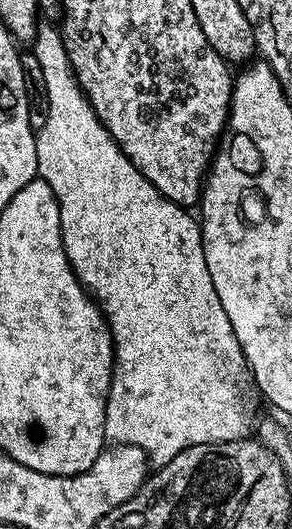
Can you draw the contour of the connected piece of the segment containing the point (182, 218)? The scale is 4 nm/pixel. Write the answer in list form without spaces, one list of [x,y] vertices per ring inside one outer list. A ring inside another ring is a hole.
[[[51,24],[40,25],[38,34],[35,35],[33,43],[33,53],[37,56],[37,61],[41,63],[41,72],[45,72],[45,89],[49,92],[49,116],[45,116],[45,128],[41,128],[35,136],[35,147],[37,148],[37,164],[39,165],[38,177],[44,182],[48,182],[55,193],[55,204],[59,207],[59,227],[61,228],[61,236],[63,237],[63,247],[65,248],[65,256],[69,260],[72,272],[77,275],[79,282],[83,285],[83,289],[87,291],[90,297],[99,303],[100,310],[103,311],[103,317],[107,319],[107,327],[111,329],[111,339],[115,345],[115,367],[111,373],[111,387],[107,393],[107,407],[105,408],[105,439],[108,443],[118,444],[121,446],[136,446],[141,448],[147,454],[148,463],[152,467],[158,468],[169,464],[169,460],[173,460],[173,456],[177,456],[185,448],[196,446],[197,444],[218,444],[218,442],[232,442],[238,438],[246,438],[252,433],[253,422],[251,426],[251,402],[247,399],[247,389],[252,389],[253,379],[247,369],[247,358],[243,354],[241,344],[237,340],[237,336],[233,332],[233,324],[229,324],[229,316],[225,316],[225,308],[221,308],[221,299],[217,297],[217,288],[213,288],[213,280],[209,277],[209,268],[205,264],[205,248],[203,247],[203,231],[200,223],[191,215],[190,209],[178,206],[173,200],[169,200],[161,192],[157,192],[157,188],[153,184],[149,184],[149,180],[145,180],[145,176],[141,176],[141,172],[134,166],[125,156],[125,152],[121,152],[121,148],[113,140],[110,132],[103,127],[103,122],[95,114],[95,110],[91,107],[90,100],[87,99],[83,89],[79,87],[79,81],[75,78],[75,73],[71,70],[69,58],[65,52],[65,44],[63,43],[63,35],[58,29],[55,30]]]

